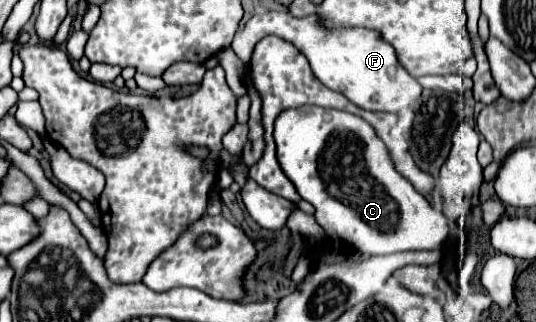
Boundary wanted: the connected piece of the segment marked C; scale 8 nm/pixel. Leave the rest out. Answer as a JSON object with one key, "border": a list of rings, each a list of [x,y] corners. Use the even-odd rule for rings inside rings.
{"border":[[[319,106],[291,108],[275,120],[277,160],[285,176],[293,182],[303,200],[315,206],[319,226],[337,242],[351,246],[365,254],[393,254],[401,250],[437,250],[449,236],[449,218],[435,210],[413,186],[401,176],[373,126],[363,118]]]}

